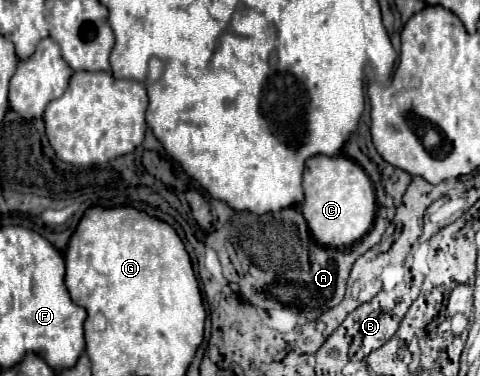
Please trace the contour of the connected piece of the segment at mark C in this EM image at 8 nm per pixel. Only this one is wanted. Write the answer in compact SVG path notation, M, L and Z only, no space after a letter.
M316 155L306 163L302 187L304 203L300 205L300 211L310 227L312 237L322 247L346 249L358 243L372 229L376 215L376 195L370 177L356 161L344 155L338 157Z

